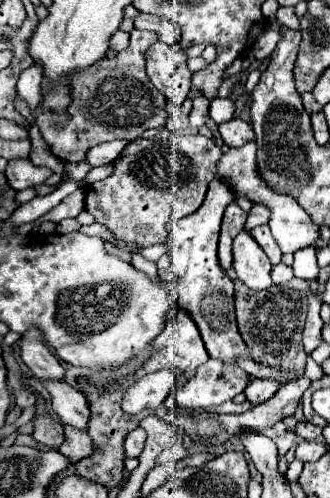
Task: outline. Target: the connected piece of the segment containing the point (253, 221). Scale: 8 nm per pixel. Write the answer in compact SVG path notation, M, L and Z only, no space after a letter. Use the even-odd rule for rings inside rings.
M253 205L251 211L249 211L249 217L247 217L247 223L245 223L245 229L251 231L253 227L259 227L259 225L267 225L269 223L269 209L265 205Z

